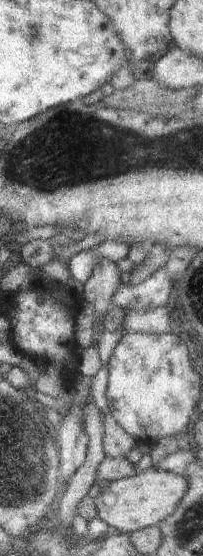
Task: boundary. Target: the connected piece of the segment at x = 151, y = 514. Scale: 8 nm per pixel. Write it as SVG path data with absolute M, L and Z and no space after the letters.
M150 467L131 477L104 484L102 491L94 498L97 518L107 523L110 528L114 527L125 534L151 526L159 527L160 522L175 511L186 489L187 481L184 475Z

